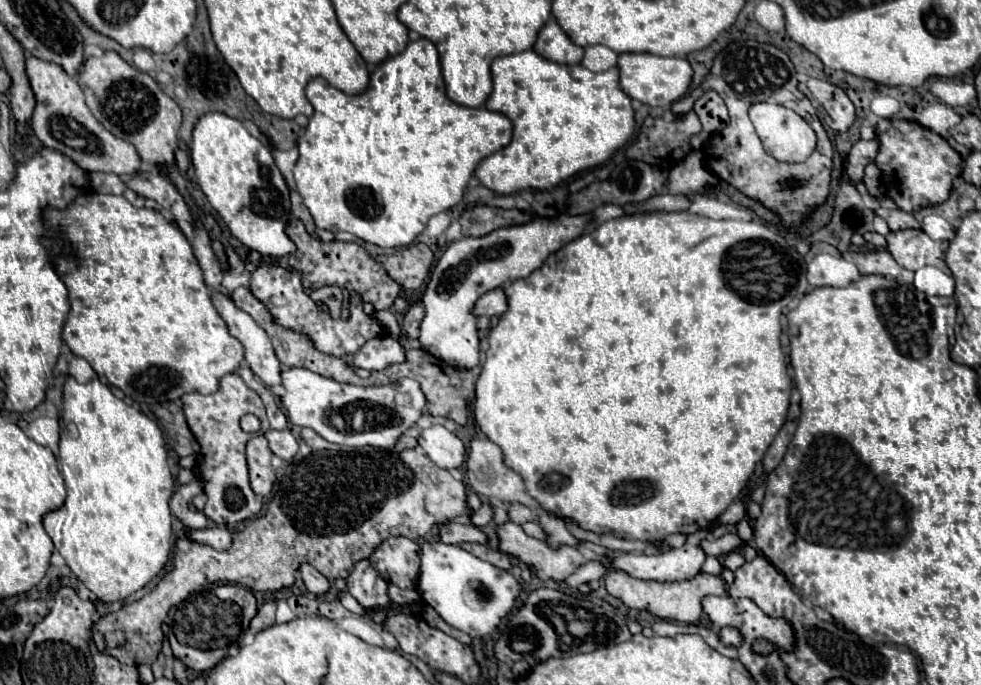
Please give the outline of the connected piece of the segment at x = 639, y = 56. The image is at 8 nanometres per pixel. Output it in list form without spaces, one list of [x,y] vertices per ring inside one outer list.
[[[622,53],[618,57],[620,85],[632,99],[638,99],[652,107],[664,107],[678,101],[690,87],[692,67],[682,57],[658,57],[650,53]]]

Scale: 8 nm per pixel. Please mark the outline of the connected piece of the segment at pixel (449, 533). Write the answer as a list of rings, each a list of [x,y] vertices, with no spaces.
[[[446,523],[440,529],[440,541],[452,543],[452,545],[458,545],[458,543],[464,543],[464,541],[488,543],[488,535],[472,523]]]

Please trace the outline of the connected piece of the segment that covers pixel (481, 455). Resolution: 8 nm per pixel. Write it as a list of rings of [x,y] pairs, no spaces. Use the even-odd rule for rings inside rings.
[[[474,439],[472,441],[468,461],[466,461],[466,475],[468,475],[470,487],[482,497],[494,497],[504,503],[522,503],[530,509],[540,509],[540,503],[526,493],[522,477],[504,465],[502,449],[498,445],[494,445],[490,439]]]

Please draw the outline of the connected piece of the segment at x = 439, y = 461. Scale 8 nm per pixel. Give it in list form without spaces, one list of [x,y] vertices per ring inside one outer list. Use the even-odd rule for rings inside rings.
[[[442,425],[424,429],[418,437],[418,443],[426,455],[442,469],[458,469],[466,459],[464,443]]]

